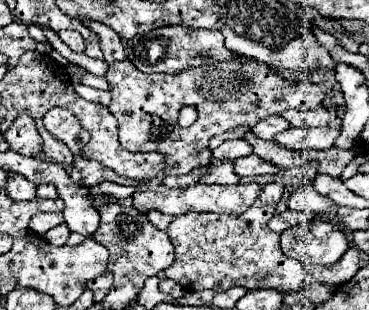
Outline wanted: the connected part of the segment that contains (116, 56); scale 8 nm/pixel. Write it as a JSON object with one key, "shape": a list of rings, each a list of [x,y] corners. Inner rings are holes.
{"shape":[[[83,20],[83,24],[89,26],[95,34],[99,34],[99,38],[101,38],[101,50],[103,50],[103,54],[105,54],[105,62],[107,62],[107,64],[121,62],[121,60],[127,58],[121,38],[119,38],[111,28],[107,28],[105,24],[95,22],[95,20]]]}

